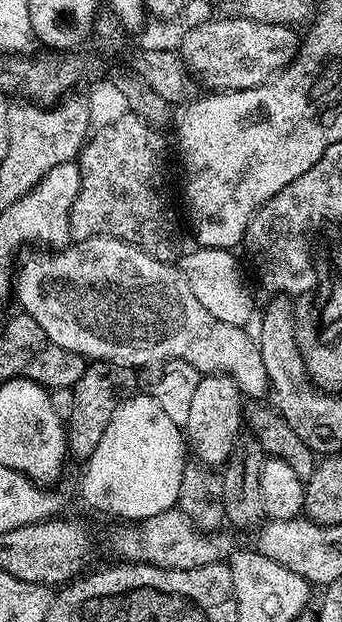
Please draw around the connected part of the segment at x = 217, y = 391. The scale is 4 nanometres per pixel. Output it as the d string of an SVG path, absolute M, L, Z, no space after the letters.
M227 374L201 375L198 387L191 396L190 418L186 418L183 431L186 444L197 461L209 466L223 465L230 450L242 433L244 424L244 404L240 387Z

